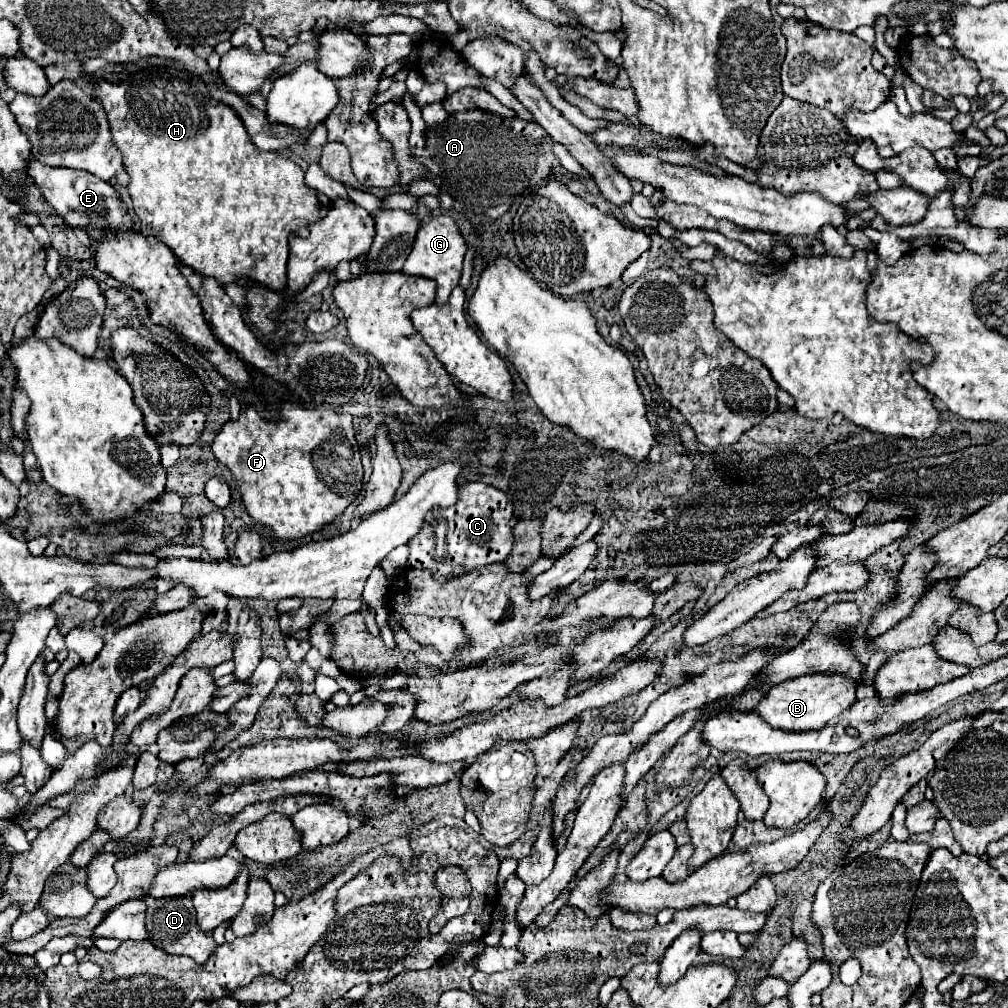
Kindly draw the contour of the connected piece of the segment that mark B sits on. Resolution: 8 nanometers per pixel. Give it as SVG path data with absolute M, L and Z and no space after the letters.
M809 673L807 677L795 677L791 681L783 681L767 691L767 695L759 701L755 711L775 729L783 731L809 731L823 729L833 717L851 709L857 701L857 689L861 681L851 681L849 677L841 677L841 673Z

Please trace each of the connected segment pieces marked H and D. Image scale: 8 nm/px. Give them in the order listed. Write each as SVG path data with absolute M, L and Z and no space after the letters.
M141 69L141 71L135 71L127 79L117 81L117 83L107 81L107 79L97 79L95 81L95 95L103 103L103 109L107 113L109 125L111 125L113 141L115 141L117 149L121 151L123 165L131 177L127 189L129 189L131 201L133 201L133 209L135 209L137 217L141 219L141 233L155 235L159 241L163 241L167 247L173 249L177 259L181 259L185 265L193 267L201 275L215 277L219 283L229 283L229 281L237 281L239 277L247 277L247 279L253 279L261 285L269 285L275 291L281 291L287 283L287 277L285 277L285 261L289 255L287 237L291 233L297 233L297 231L299 231L299 235L307 235L309 225L313 221L321 219L319 209L321 209L321 215L325 215L323 205L319 201L319 191L305 185L303 169L293 159L289 159L285 155L255 149L251 137L247 137L247 129L243 129L243 121L239 121L239 115L229 105L215 101L209 95L207 85L199 77L187 77L187 73L181 69L163 69L163 71L161 69Z
M161 897L161 899L151 901L145 911L145 925L147 925L149 939L151 943L155 943L155 947L163 947L171 955L187 953L199 965L205 963L217 947L213 939L213 931L201 933L199 923L195 921L195 907L193 907L191 897L167 897L167 899Z

